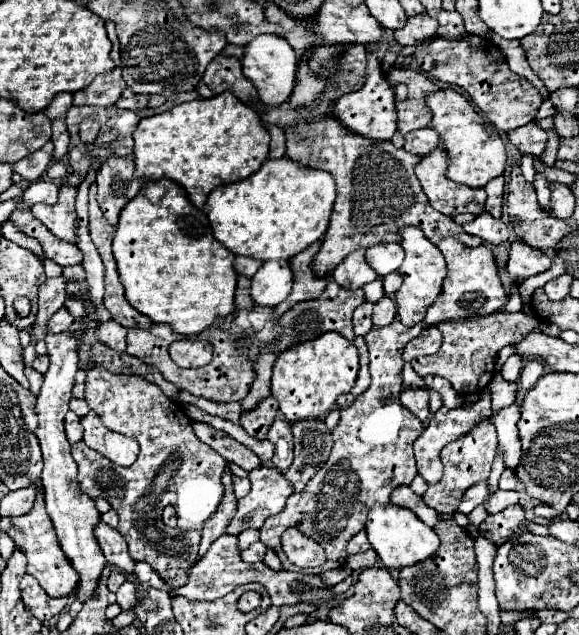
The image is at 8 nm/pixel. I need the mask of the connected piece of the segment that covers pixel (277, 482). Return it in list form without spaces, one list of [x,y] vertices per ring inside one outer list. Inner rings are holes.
[[[261,466],[249,472],[251,492],[239,500],[239,508],[227,534],[237,536],[247,528],[261,528],[263,522],[285,508],[287,498],[293,494],[293,486],[275,468]]]

